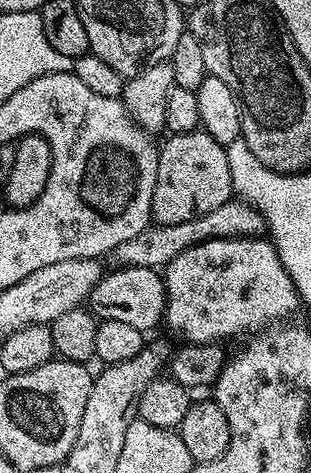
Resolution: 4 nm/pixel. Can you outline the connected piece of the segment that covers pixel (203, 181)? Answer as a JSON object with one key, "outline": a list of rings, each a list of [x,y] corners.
{"outline":[[[198,128],[182,134],[169,134],[166,139],[159,146],[159,172],[153,197],[153,222],[156,225],[195,220],[195,216],[203,216],[234,197],[225,147],[211,140],[208,132]]]}

